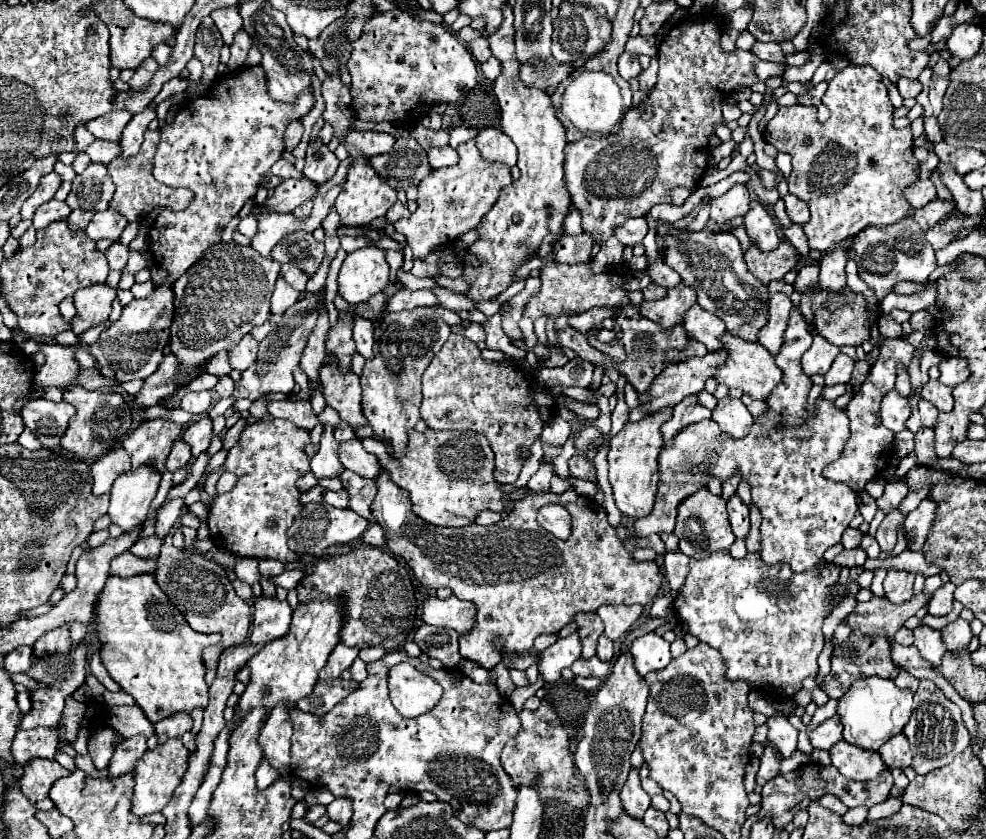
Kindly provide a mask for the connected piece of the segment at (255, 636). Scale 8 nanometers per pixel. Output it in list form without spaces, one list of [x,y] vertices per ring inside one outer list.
[[[264,595],[256,597],[250,643],[266,645],[268,641],[282,637],[288,631],[290,619],[292,619],[292,607],[286,599],[280,601],[278,597],[264,597]]]

